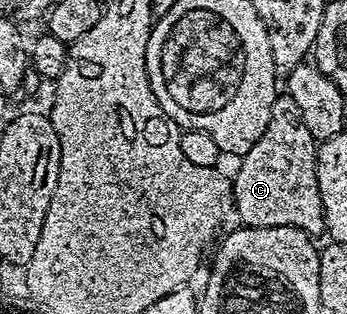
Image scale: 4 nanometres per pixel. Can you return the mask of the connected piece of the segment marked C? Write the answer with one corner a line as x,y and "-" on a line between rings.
286,94
276,95
269,126
258,142
243,155
241,168
233,178
235,210
248,228
293,226
312,238
324,235
321,190
317,186
317,142
301,122
301,109

